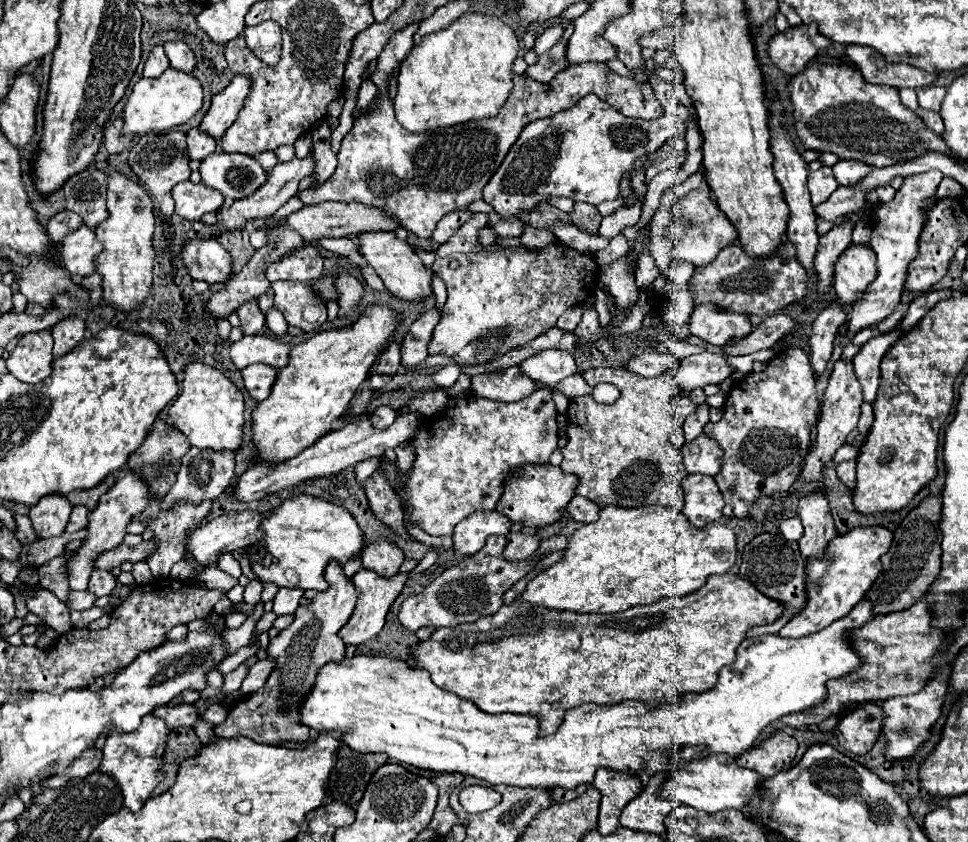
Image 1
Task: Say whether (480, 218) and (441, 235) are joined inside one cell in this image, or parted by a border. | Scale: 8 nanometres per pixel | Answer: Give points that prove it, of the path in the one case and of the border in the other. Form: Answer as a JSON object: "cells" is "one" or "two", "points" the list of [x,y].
{"cells":"two","points":[[440,245],[447,243],[452,238],[452,235],[454,235],[454,233],[456,233],[456,231],[471,217],[471,214]]}

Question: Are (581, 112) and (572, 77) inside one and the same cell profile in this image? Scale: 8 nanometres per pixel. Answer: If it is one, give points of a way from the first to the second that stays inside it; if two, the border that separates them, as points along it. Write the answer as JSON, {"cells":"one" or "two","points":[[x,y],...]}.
{"cells":"two","points":[[542,119],[571,109],[580,99],[589,94],[597,95],[602,101],[605,101],[610,107],[621,113]]}

